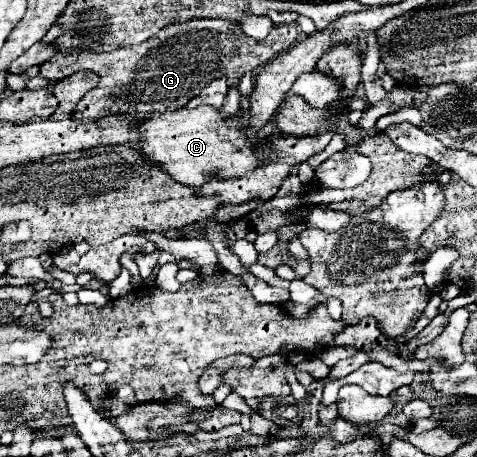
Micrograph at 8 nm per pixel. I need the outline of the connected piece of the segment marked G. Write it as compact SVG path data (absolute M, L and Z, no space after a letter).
M190 20L184 24L172 24L162 28L156 36L148 38L138 46L124 46L112 52L90 52L80 50L76 54L54 54L52 60L42 64L40 76L44 76L50 86L68 78L74 72L88 70L94 72L100 82L96 88L84 94L78 106L70 112L72 118L104 118L104 114L154 114L172 112L184 108L208 82L224 74L228 86L236 88L246 72L268 64L274 56L288 50L298 40L296 24L276 26L266 40L258 42L242 32L238 24L228 20Z

